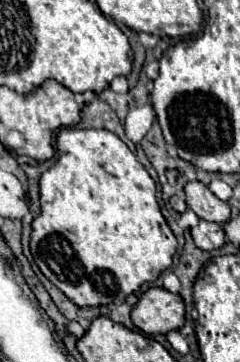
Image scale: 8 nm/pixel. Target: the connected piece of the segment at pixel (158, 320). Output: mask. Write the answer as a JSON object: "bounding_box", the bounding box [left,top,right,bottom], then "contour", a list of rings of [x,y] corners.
{"bounding_box":[132,288,184,334],"contour":[[[148,288],[132,310],[132,322],[144,334],[168,334],[184,326],[184,300],[166,288]]]}

